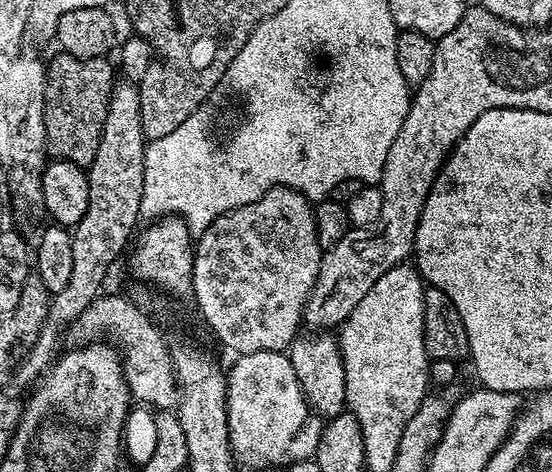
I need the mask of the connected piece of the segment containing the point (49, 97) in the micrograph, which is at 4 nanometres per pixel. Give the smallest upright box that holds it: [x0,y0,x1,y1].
[44,51,114,167]

